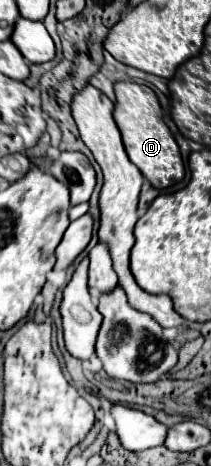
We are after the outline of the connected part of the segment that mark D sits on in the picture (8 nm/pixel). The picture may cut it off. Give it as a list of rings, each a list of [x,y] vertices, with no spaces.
[[[120,81],[114,85],[116,89],[116,107],[114,119],[122,133],[122,141],[130,161],[140,169],[140,173],[156,187],[166,189],[184,179],[184,163],[180,157],[178,143],[174,141],[168,125],[164,123],[164,113],[156,93],[142,83]]]

